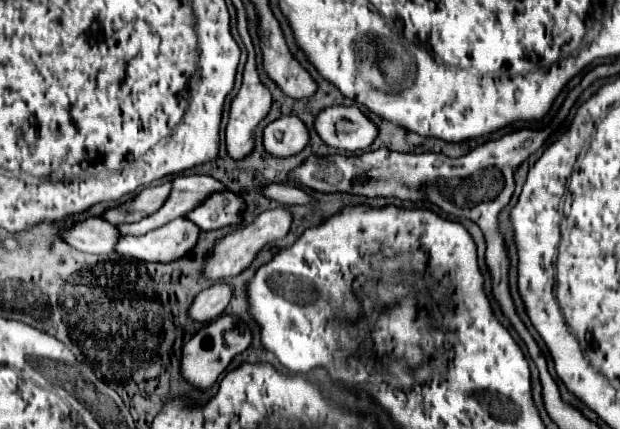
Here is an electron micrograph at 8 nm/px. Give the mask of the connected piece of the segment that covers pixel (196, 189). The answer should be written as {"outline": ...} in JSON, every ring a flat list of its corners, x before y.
{"outline":[[180,175,174,179,172,193,160,211,134,225,118,225,118,227,122,235,134,235,134,237,146,235,148,231,166,225,166,221,186,217,186,213,202,205,216,191,226,191,226,187,224,183,220,183,210,175,184,175,184,177]]}

